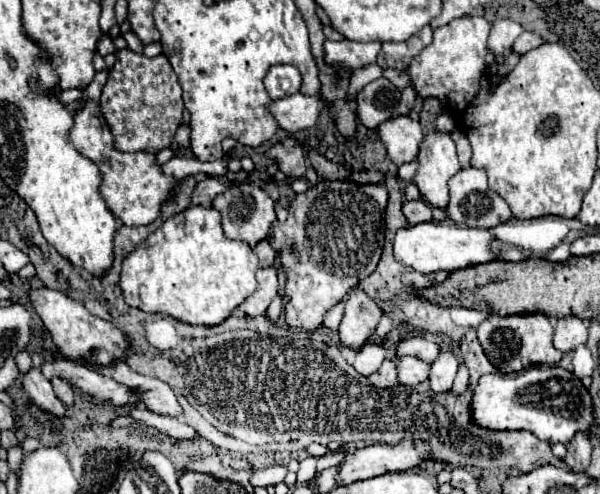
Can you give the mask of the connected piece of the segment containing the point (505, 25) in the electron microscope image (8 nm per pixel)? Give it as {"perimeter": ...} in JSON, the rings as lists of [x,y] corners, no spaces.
{"perimeter":[[[497,20],[491,24],[491,34],[487,40],[487,48],[489,52],[493,52],[495,56],[503,56],[507,54],[507,50],[511,50],[515,38],[523,32],[521,24],[513,22],[513,20]]]}

